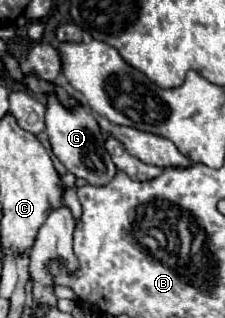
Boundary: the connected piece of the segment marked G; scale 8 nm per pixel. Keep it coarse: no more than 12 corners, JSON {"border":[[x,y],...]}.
{"border":[[48,95],[46,133],[64,167],[94,187],[116,175],[96,115]]}

